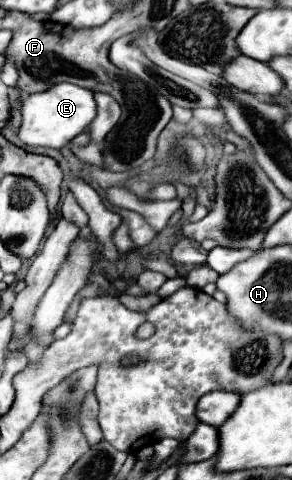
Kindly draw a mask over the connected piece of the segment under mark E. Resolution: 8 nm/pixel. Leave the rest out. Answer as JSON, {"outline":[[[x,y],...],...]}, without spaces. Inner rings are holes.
{"outline":[[[55,84],[47,92],[31,94],[21,104],[23,124],[19,130],[19,138],[29,146],[45,146],[45,148],[65,148],[77,134],[85,132],[89,124],[95,120],[97,102],[91,90],[85,90],[75,84]]]}

